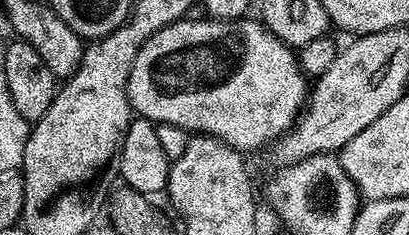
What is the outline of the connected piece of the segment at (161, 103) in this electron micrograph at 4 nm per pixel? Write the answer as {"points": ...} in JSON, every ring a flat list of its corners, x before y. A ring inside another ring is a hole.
{"points":[[252,16,223,20,192,17,162,28,138,52,128,77,131,109,151,122,165,122,196,136,216,138,241,152,256,150,284,133,287,135,297,125,310,94,310,82,297,51,272,34,263,21,256,19,255,22]]}

